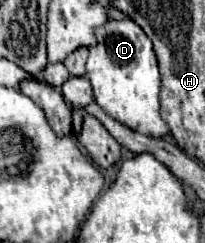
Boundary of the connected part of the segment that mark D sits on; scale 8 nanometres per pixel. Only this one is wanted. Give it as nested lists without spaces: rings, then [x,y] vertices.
[[[108,22],[106,26],[96,30],[98,44],[90,48],[86,76],[94,88],[94,100],[110,118],[130,126],[130,130],[142,130],[142,134],[154,134],[154,138],[162,138],[162,134],[170,134],[170,128],[160,116],[160,72],[158,60],[152,50],[150,38],[144,30],[132,22]]]

